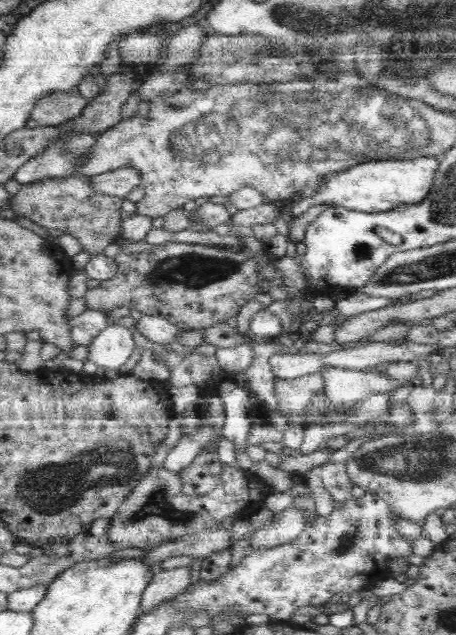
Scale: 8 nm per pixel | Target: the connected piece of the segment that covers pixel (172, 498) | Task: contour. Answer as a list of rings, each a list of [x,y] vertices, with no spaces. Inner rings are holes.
[[[219,457],[218,460],[221,464],[218,484],[204,494],[186,494],[178,472],[164,469],[162,465],[149,469],[111,518],[105,541],[112,542],[117,549],[154,549],[166,542],[222,526],[226,518],[230,518],[230,522],[250,522],[250,518],[258,518],[258,514],[266,510],[266,502],[270,502],[270,498],[290,498],[290,502],[306,502],[306,498],[310,498],[314,506],[318,506],[318,502],[326,502],[330,510],[340,510],[346,504],[330,498],[326,487],[318,486],[318,482],[312,482],[310,488],[310,484],[306,484],[305,473],[289,472],[286,474],[286,486],[274,486],[274,482],[266,482],[266,474],[254,474],[254,468],[246,469],[246,466],[238,466],[238,462],[222,462]]]

